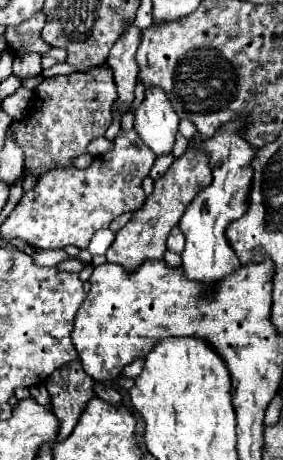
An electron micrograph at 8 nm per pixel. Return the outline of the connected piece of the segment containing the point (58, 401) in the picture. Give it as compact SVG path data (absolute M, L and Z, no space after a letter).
M74 361L48 377L46 387L52 395L52 413L60 423L56 441L64 441L76 427L86 403L94 397L94 379L84 373L80 361Z

